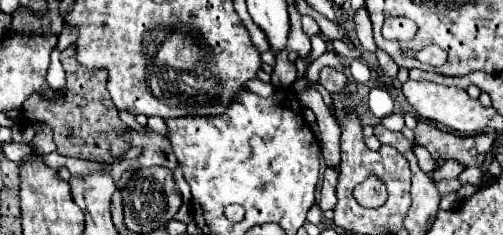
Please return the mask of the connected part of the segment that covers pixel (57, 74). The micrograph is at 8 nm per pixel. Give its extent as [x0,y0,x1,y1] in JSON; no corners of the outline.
[47,46,66,89]

